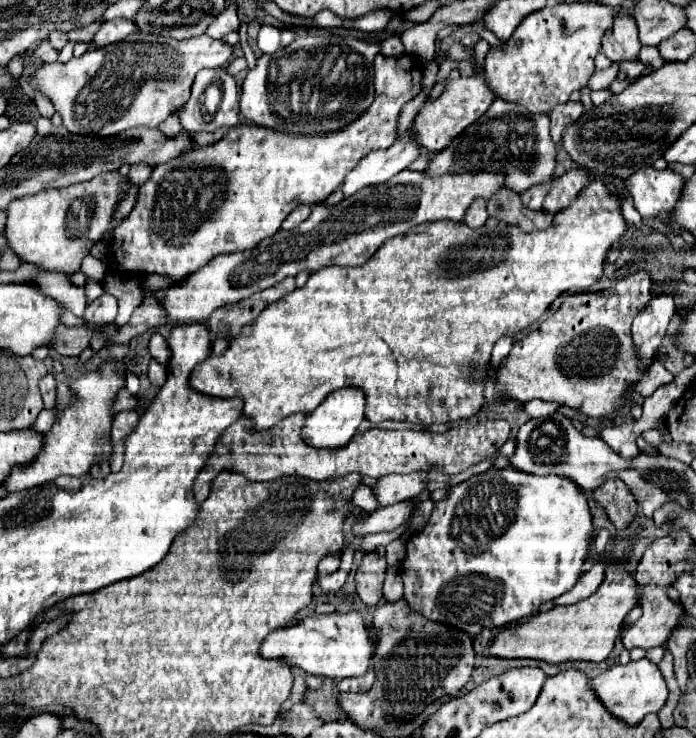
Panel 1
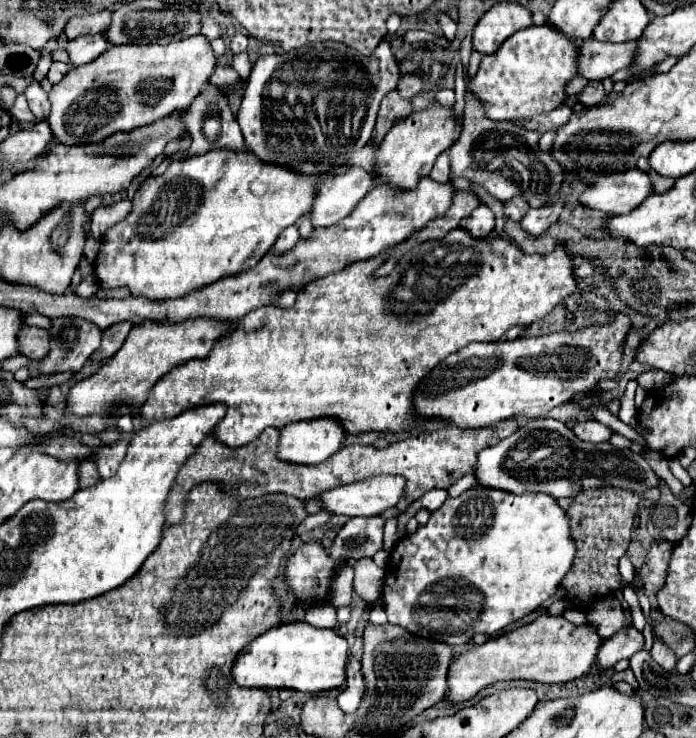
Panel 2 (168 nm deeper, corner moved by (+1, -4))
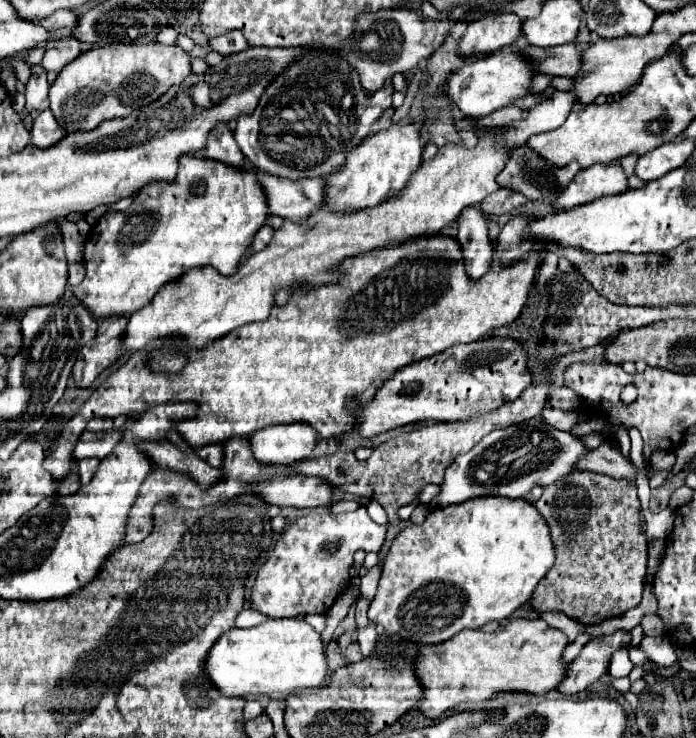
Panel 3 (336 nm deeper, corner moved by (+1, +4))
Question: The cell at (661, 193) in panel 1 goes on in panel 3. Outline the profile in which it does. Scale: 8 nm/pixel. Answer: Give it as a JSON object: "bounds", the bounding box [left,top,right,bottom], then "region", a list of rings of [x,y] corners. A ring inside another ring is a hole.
{"bounds":[551,166,627,210],"region":[[[589,166],[565,186],[565,190],[551,202],[555,210],[569,210],[601,196],[613,196],[627,190],[627,176],[621,166]]]}

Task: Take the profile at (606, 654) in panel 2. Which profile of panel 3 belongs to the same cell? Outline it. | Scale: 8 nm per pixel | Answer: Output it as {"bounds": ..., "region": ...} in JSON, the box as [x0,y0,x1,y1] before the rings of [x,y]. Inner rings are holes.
{"bounds":[557,630,631,696],"region":[[[623,630],[611,634],[611,638],[591,638],[583,646],[579,656],[571,662],[571,666],[567,666],[567,674],[557,684],[557,690],[561,694],[573,696],[593,686],[601,676],[607,674],[607,666],[613,652],[617,652],[623,642],[629,648],[629,640],[631,640],[631,634]]]}

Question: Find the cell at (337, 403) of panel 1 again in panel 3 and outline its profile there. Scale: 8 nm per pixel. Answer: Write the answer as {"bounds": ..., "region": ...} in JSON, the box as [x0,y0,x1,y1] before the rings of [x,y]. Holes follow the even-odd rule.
{"bounds":[247,424,317,464],"region":[[[307,424],[269,426],[247,436],[253,458],[263,464],[295,464],[317,446],[315,432]]]}

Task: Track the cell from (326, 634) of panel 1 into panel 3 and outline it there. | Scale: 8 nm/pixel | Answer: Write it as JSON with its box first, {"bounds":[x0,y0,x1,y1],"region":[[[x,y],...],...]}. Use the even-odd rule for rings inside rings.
{"bounds":[203,620,327,698],"region":[[[267,620],[255,628],[231,628],[221,634],[215,644],[211,646],[205,662],[203,662],[205,676],[209,682],[223,694],[223,696],[239,696],[249,698],[257,694],[289,694],[299,688],[313,688],[321,686],[327,678],[327,662],[325,650],[321,644],[319,634],[305,622],[305,620]]]}

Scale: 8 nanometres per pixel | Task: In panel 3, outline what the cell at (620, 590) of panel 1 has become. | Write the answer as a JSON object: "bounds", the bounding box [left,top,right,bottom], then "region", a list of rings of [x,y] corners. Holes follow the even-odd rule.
{"bounds":[415,618,567,720],"region":[[[541,618],[535,620],[509,620],[505,626],[487,634],[483,630],[461,630],[447,642],[435,646],[423,646],[415,658],[415,676],[423,688],[423,700],[417,704],[417,710],[425,714],[425,718],[437,720],[445,712],[451,712],[463,702],[483,702],[495,698],[499,692],[527,692],[527,694],[545,694],[561,682],[565,674],[565,664],[561,662],[561,654],[567,646],[567,638],[559,634],[559,630],[551,630],[547,622]]]}

